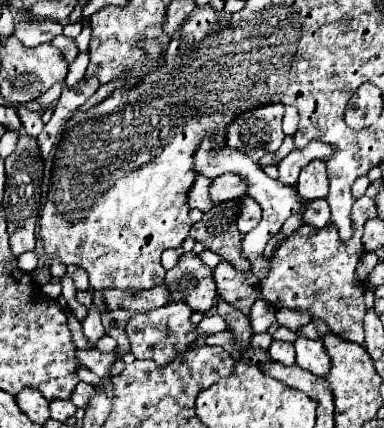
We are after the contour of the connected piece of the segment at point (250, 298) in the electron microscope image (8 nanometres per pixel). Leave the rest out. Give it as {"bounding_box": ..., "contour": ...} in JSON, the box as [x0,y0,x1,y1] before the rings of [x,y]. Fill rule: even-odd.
{"bounding_box":[212,261,260,313],"contour":[[[222,261],[212,269],[214,273],[214,283],[218,295],[240,309],[242,313],[250,313],[252,303],[260,297],[260,283],[258,279],[246,271],[236,271],[228,261]]]}

